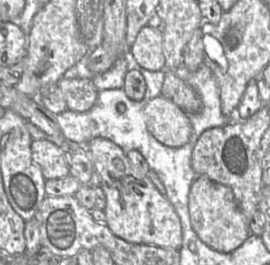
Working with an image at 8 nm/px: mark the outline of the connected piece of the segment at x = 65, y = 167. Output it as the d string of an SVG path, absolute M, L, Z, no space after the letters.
M49 139L33 140L32 158L40 167L46 180L70 174L69 165L61 147Z

